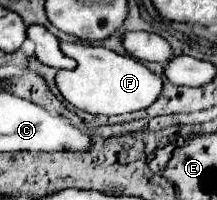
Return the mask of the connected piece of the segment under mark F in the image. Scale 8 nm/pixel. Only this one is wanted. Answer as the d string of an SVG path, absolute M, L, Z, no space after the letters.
M60 41L62 53L76 59L78 67L72 71L58 71L56 85L64 99L92 115L124 115L150 107L162 91L162 79L144 67L140 61L128 55L118 55L104 47L82 45L82 43L64 43Z

